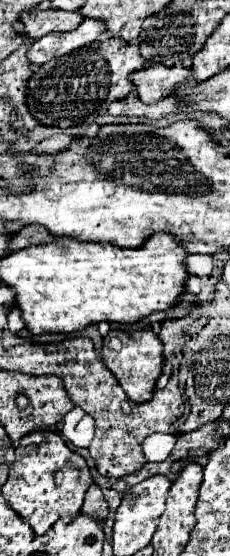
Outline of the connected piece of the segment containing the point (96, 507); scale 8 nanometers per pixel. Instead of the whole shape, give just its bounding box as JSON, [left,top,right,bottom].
[81,484,107,520]

